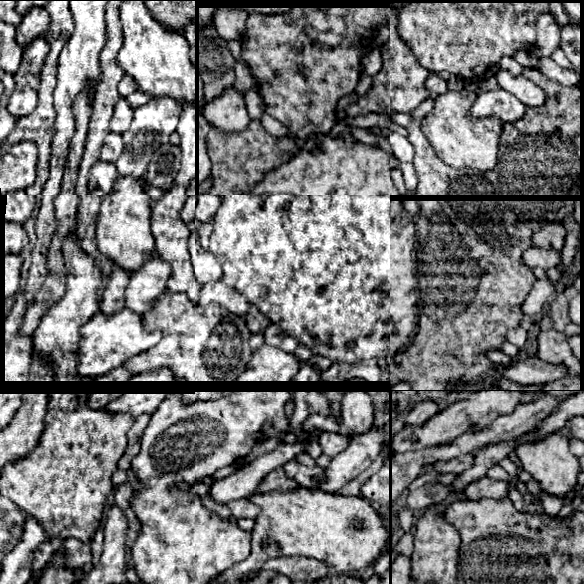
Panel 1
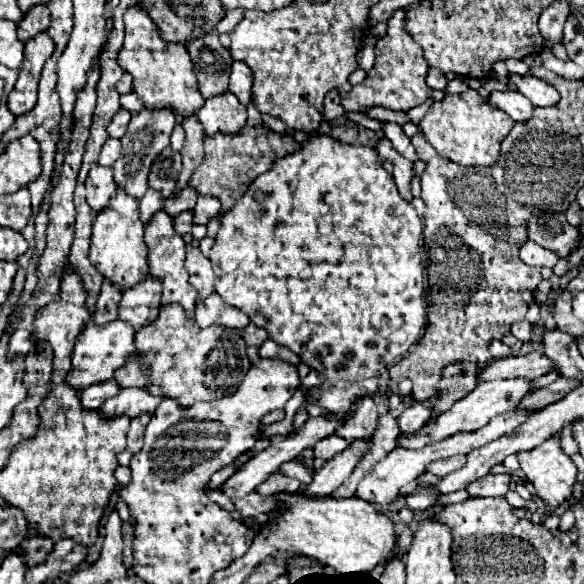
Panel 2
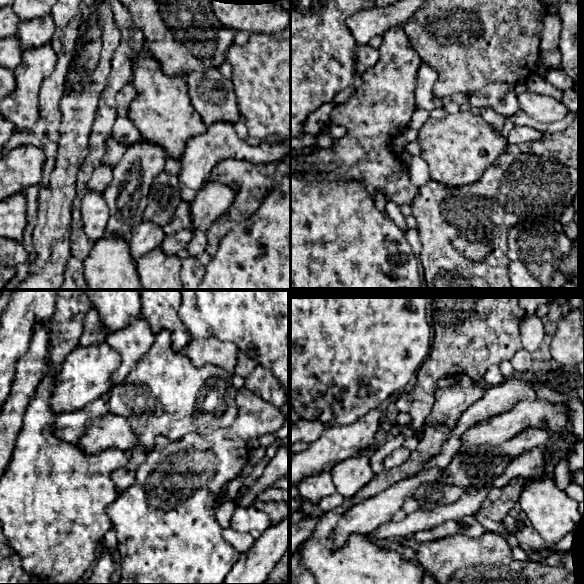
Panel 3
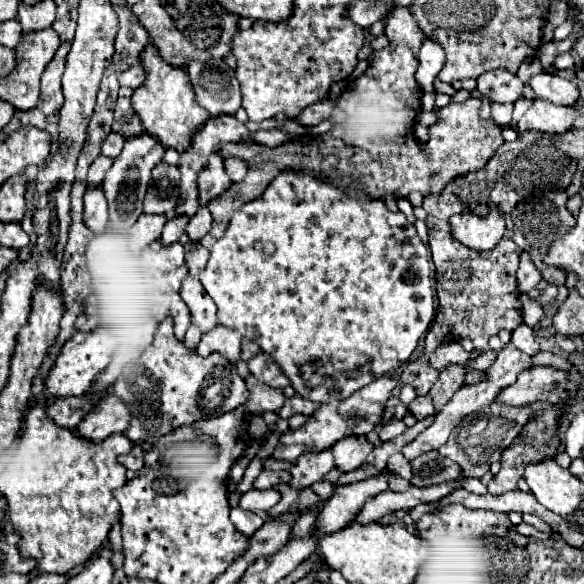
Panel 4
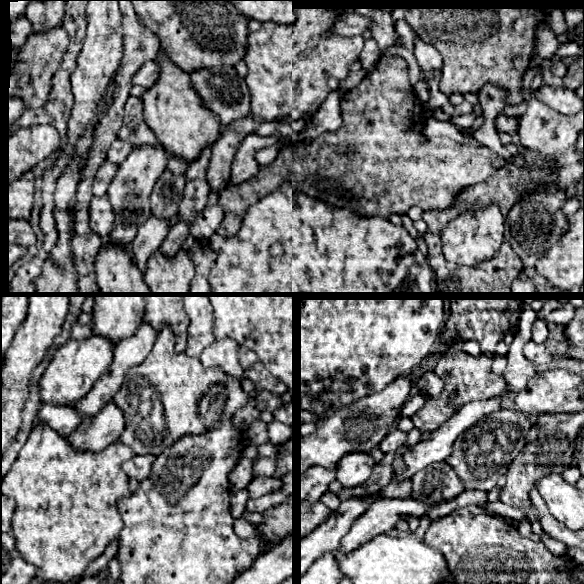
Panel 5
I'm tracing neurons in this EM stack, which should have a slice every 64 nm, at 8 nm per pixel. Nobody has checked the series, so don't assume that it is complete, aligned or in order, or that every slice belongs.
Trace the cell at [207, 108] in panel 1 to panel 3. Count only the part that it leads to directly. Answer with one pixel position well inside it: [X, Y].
[220, 142]

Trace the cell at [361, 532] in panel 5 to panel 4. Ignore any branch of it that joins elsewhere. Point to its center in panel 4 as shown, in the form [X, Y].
[389, 502]

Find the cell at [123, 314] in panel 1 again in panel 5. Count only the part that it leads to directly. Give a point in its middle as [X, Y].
[73, 369]

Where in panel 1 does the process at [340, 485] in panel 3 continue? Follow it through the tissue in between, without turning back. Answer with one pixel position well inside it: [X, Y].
[357, 409]

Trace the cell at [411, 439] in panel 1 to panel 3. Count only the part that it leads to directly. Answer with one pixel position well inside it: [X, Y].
[540, 414]

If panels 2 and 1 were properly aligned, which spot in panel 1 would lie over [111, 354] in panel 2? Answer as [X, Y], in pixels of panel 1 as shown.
[116, 345]

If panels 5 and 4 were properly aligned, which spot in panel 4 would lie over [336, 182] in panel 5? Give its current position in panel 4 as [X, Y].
[338, 174]

